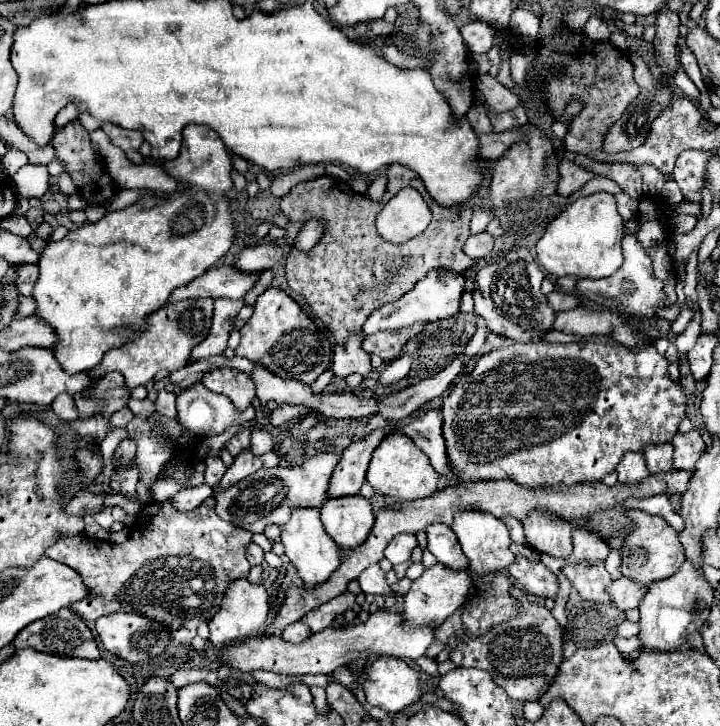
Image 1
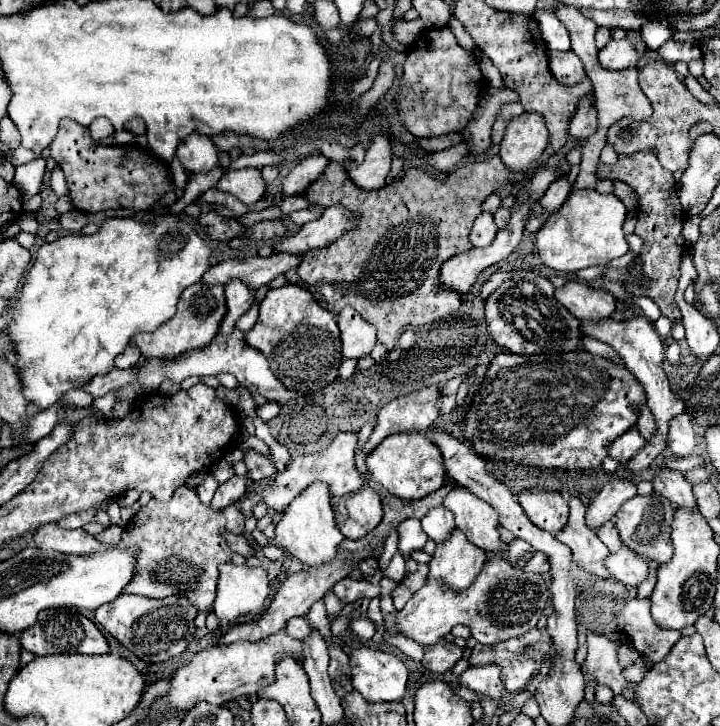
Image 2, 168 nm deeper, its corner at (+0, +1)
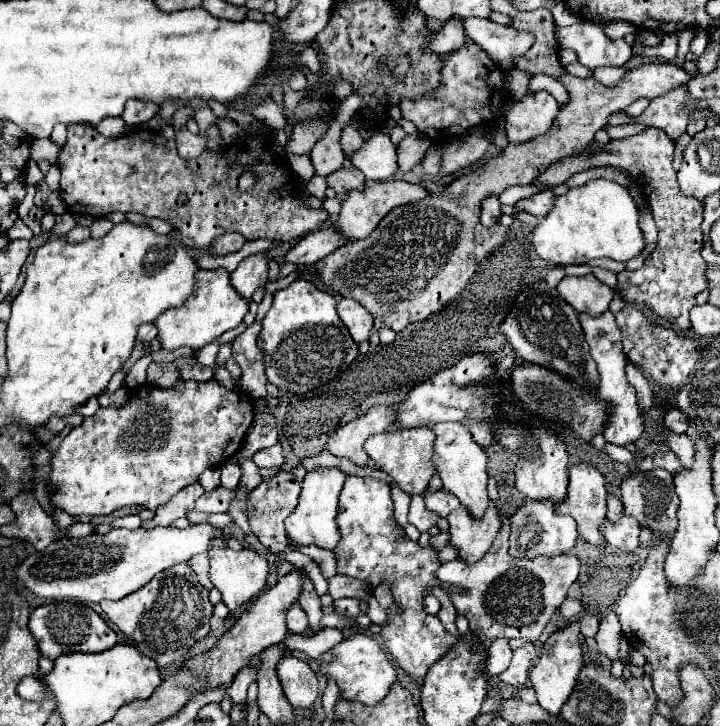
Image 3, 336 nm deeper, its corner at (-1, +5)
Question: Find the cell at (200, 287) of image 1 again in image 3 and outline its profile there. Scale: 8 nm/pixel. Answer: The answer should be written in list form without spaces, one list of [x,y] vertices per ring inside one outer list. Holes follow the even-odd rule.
[[[335,227],[319,229],[309,235],[305,235],[287,255],[285,261],[295,265],[315,265],[335,249],[343,247],[349,239],[343,237]]]

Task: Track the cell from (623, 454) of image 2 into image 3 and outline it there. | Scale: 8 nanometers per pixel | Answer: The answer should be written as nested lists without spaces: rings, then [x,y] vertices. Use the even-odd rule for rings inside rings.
[[[605,311],[599,317],[591,317],[591,315],[579,315],[579,323],[581,329],[585,333],[585,341],[591,347],[591,357],[597,363],[599,375],[601,375],[601,383],[599,383],[599,397],[601,401],[611,403],[611,421],[607,421],[607,425],[603,425],[603,437],[605,441],[613,443],[613,445],[627,445],[627,443],[635,443],[641,433],[643,433],[643,415],[637,407],[637,399],[635,399],[635,389],[629,385],[627,377],[625,377],[625,365],[627,365],[627,357],[621,349],[621,331],[615,323],[615,317],[611,311]]]

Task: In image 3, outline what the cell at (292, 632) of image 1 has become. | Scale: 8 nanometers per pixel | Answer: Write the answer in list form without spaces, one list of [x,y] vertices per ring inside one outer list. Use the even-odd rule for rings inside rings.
[[[297,603],[291,605],[291,609],[287,611],[287,627],[295,633],[303,633],[307,629],[307,615]]]

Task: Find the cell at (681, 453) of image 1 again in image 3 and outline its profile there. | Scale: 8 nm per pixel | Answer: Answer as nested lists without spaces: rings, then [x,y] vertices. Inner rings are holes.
[[[669,409],[663,417],[663,425],[675,433],[685,433],[689,423],[687,423],[687,417],[679,411],[679,409]]]

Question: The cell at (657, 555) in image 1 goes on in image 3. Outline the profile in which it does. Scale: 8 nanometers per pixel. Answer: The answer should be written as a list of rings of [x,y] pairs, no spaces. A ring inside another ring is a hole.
[[[653,469],[653,471],[637,471],[633,475],[627,475],[621,481],[621,501],[625,505],[625,513],[639,519],[641,525],[647,525],[653,529],[657,537],[673,537],[677,527],[677,507],[679,497],[675,493],[673,475],[667,473],[667,469]]]

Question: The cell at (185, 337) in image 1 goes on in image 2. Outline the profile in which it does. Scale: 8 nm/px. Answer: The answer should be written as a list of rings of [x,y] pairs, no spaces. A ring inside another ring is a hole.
[[[196,283],[190,285],[180,301],[178,301],[178,313],[162,323],[156,331],[152,333],[140,333],[134,341],[142,359],[164,359],[164,361],[174,361],[174,357],[182,357],[184,353],[190,353],[194,349],[204,349],[216,335],[222,317],[226,315],[226,301],[224,301],[224,287],[222,285],[204,285],[204,283]]]

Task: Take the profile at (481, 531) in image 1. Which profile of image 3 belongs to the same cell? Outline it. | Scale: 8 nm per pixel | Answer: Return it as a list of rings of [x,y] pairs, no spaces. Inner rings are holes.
[[[439,423],[433,425],[435,445],[433,445],[433,463],[443,479],[443,489],[459,497],[461,505],[469,509],[473,517],[481,517],[487,509],[487,455],[481,445],[477,445],[469,429],[461,423]]]

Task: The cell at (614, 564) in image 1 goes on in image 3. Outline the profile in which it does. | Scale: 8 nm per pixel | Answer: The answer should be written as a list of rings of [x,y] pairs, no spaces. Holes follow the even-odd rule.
[[[609,495],[607,497],[607,519],[609,521],[617,521],[623,515],[623,503],[617,495]]]

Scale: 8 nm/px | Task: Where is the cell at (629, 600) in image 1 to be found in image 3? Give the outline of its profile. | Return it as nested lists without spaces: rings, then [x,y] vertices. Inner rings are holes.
[[[621,515],[619,521],[603,521],[601,525],[601,533],[605,537],[605,541],[613,547],[617,547],[619,551],[627,551],[633,553],[639,547],[639,521],[635,521],[633,517]]]

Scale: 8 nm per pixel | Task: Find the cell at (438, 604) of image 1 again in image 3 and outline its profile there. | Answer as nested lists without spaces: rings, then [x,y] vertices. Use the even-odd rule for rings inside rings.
[[[491,501],[487,513],[479,517],[479,521],[475,521],[475,517],[471,517],[471,513],[467,513],[463,505],[455,509],[455,513],[451,513],[451,517],[447,519],[449,519],[451,545],[459,547],[459,557],[463,557],[467,563],[479,561],[489,551],[501,527],[495,501]]]

